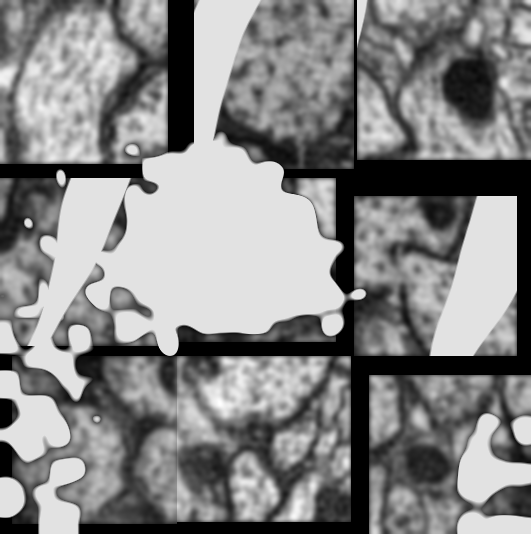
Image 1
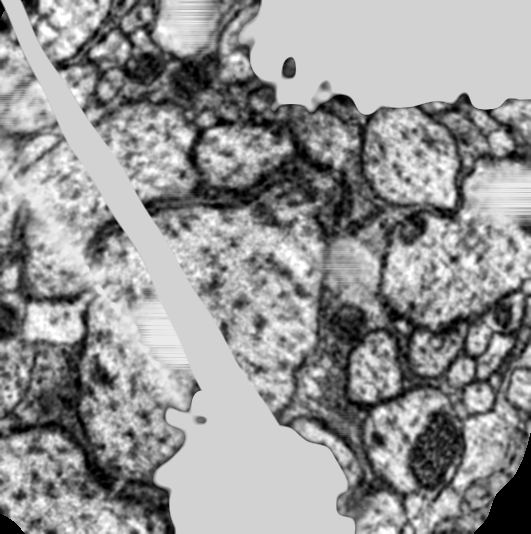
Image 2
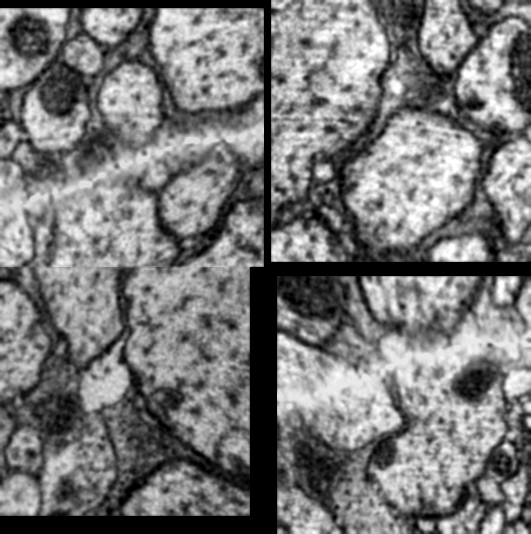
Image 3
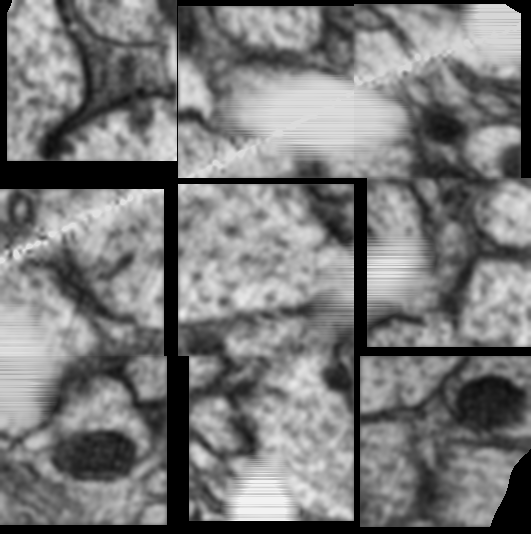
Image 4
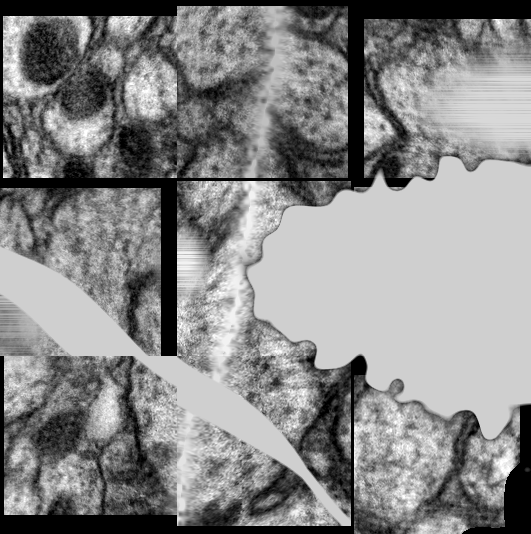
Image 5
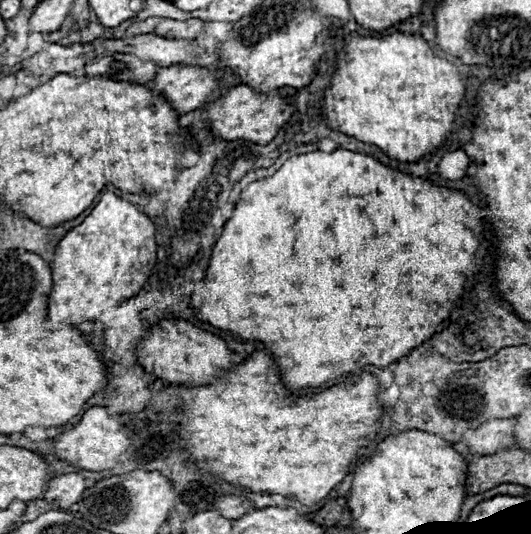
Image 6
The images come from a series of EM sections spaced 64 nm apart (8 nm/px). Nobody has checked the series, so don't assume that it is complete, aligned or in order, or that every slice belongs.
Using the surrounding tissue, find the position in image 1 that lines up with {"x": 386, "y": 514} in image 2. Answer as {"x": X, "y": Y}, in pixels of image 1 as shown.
{"x": 172, "y": 444}

